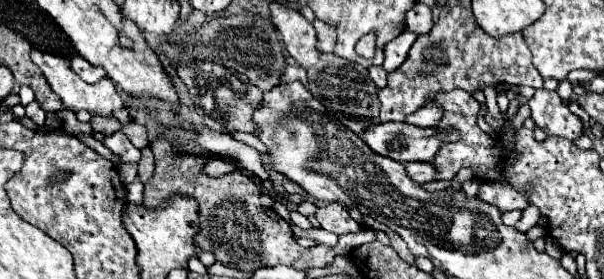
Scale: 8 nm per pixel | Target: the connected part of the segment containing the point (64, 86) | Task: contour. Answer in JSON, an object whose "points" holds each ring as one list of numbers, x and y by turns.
{"points":[[33,49,31,51,31,61,43,71,49,87,59,95,59,99,63,101,63,105,67,109,73,109,73,111,89,111,91,115,103,115,103,117,111,117,113,111,121,109,123,107,123,101,119,97,119,93,115,91,113,87,113,81,111,79,101,79,93,85,85,83,73,69,71,69,71,61,67,57,59,57,59,55,51,55,51,53,43,53,39,49]]}

